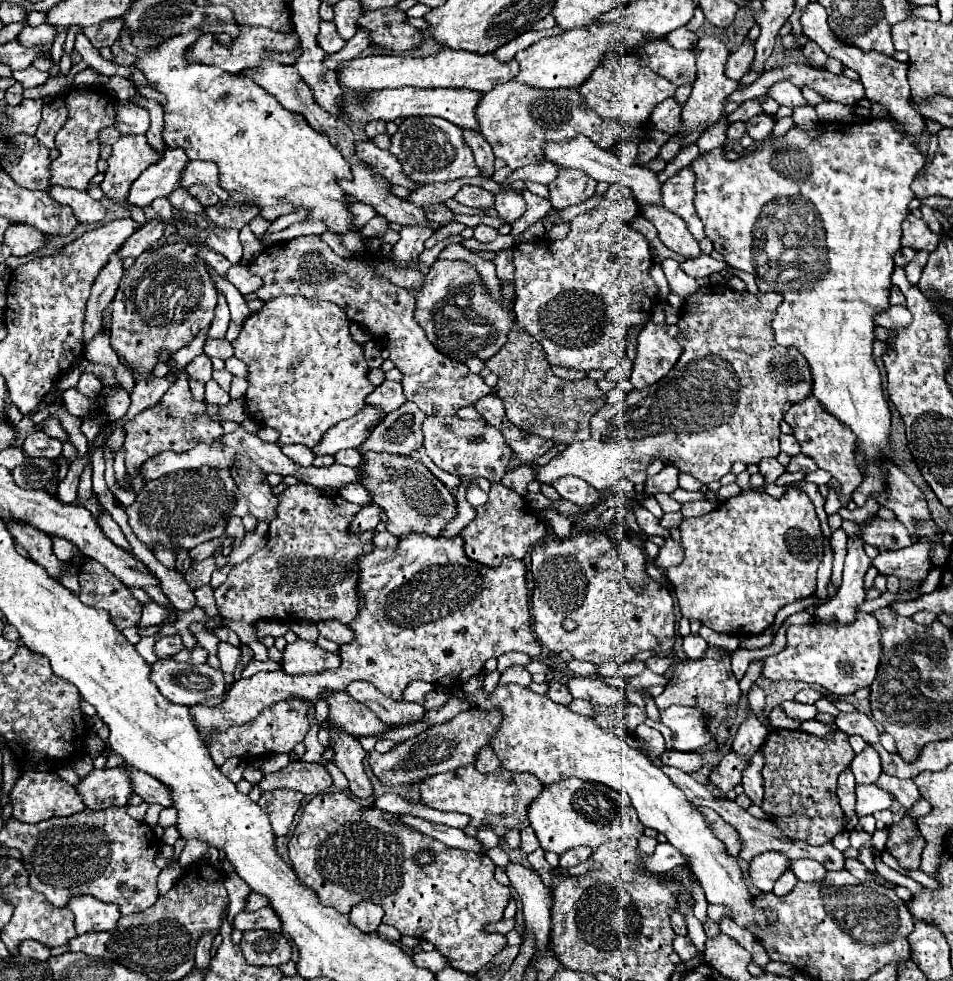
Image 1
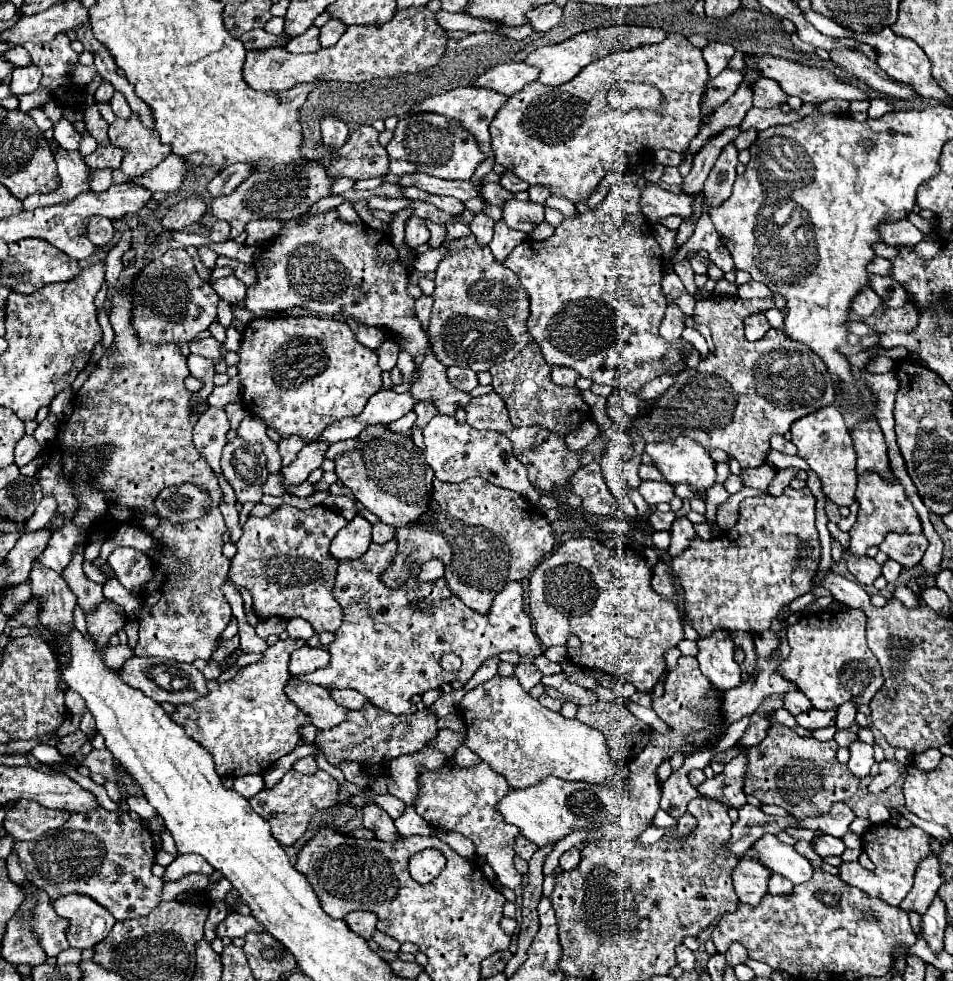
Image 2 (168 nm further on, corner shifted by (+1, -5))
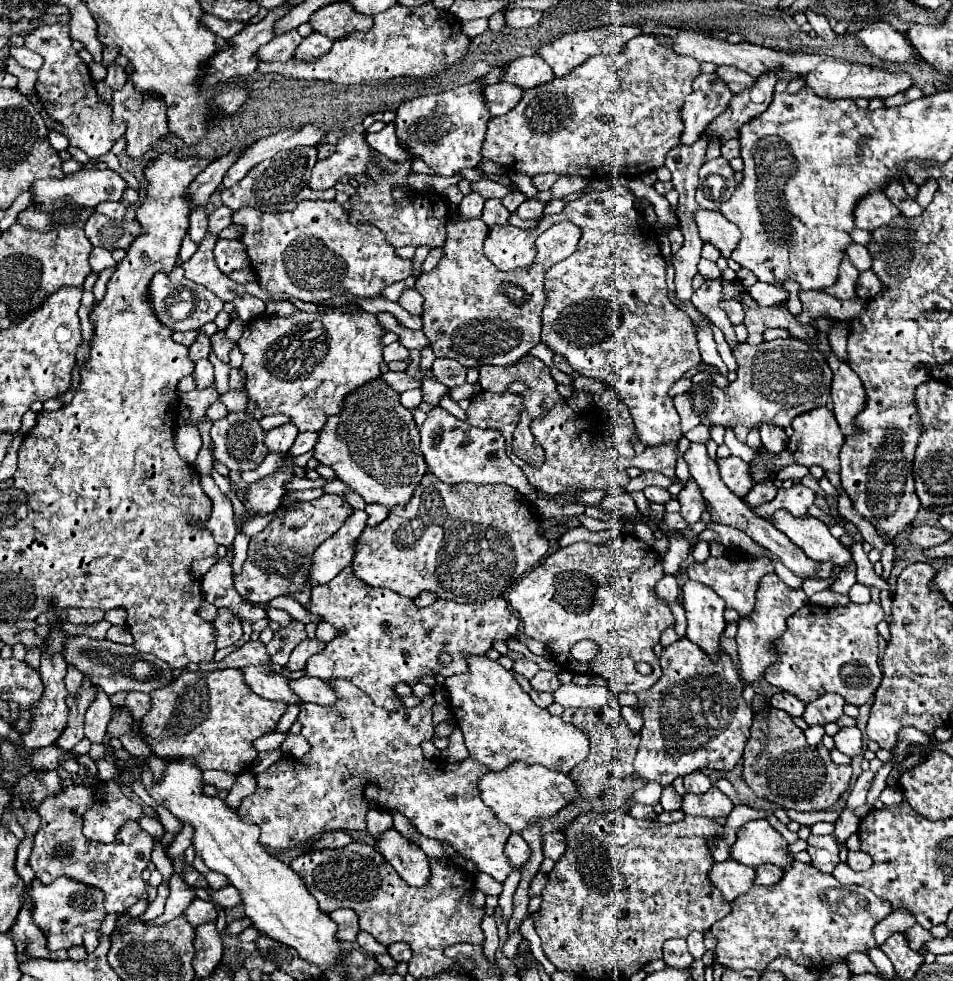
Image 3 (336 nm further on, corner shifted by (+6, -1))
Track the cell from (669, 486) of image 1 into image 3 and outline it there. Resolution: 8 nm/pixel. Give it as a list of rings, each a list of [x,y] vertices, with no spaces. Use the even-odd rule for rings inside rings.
[[[646,487],[644,495],[648,501],[656,501],[656,503],[666,503],[670,499],[670,493],[662,487]]]

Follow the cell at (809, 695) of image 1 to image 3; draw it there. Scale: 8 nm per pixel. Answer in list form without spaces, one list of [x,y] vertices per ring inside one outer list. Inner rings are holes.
[[[778,691],[776,695],[772,695],[770,705],[776,707],[776,709],[786,711],[792,717],[800,717],[804,713],[804,707],[806,707],[798,697],[794,697],[792,693],[784,693],[784,691]]]

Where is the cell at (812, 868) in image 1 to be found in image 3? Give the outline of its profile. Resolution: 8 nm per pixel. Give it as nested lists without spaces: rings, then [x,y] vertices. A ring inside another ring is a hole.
[[[764,819],[748,821],[738,829],[738,839],[730,857],[750,867],[772,863],[786,869],[794,863],[794,857],[788,851],[788,841]]]

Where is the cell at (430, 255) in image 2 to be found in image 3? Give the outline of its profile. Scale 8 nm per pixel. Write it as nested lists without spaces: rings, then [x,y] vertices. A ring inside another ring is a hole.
[[[302,201],[286,213],[262,213],[252,209],[240,209],[232,215],[232,221],[242,225],[242,243],[248,249],[258,283],[270,293],[272,301],[288,301],[290,297],[310,303],[322,303],[342,291],[360,299],[382,297],[382,289],[394,281],[402,281],[412,275],[414,261],[396,255],[394,247],[386,241],[384,233],[370,223],[352,223],[350,213],[336,201]]]

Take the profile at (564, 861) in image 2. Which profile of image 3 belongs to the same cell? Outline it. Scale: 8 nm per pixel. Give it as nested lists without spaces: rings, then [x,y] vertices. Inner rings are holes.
[[[552,833],[552,835],[544,835],[544,855],[550,857],[552,861],[562,859],[564,851],[566,851],[566,837],[564,833]]]

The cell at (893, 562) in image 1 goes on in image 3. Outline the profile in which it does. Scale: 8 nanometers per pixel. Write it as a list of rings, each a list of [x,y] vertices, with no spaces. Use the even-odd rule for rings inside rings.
[[[776,511],[772,523],[794,541],[808,557],[816,561],[830,561],[834,565],[846,567],[852,563],[852,553],[848,547],[836,539],[830,529],[816,517],[796,519],[788,515],[788,511]]]

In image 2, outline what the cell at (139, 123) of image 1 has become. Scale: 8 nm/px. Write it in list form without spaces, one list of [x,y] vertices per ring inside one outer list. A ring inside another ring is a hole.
[[[115,91],[113,93],[113,97],[111,97],[111,109],[113,109],[113,113],[117,115],[117,117],[129,117],[131,115],[131,107],[129,107],[129,103],[127,103],[127,99],[119,93],[119,91]]]

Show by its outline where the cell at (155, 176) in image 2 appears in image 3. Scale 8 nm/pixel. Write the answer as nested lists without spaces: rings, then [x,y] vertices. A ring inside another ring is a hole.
[[[90,169],[90,171],[78,171],[64,179],[42,179],[40,183],[34,183],[34,187],[30,191],[34,193],[36,203],[42,203],[44,207],[52,207],[52,211],[54,211],[62,203],[68,203],[68,201],[84,205],[84,207],[96,207],[102,201],[120,201],[126,189],[128,189],[128,183],[116,171]]]

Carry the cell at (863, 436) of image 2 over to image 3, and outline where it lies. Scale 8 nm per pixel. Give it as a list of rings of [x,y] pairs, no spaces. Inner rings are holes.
[[[834,353],[826,361],[834,373],[830,395],[838,425],[844,435],[858,435],[860,429],[854,425],[854,419],[860,411],[864,411],[866,405],[866,393],[860,383],[860,377],[850,369],[850,365],[842,363]]]

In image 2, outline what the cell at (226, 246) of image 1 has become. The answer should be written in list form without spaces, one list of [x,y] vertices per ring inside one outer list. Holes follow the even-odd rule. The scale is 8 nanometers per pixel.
[[[215,221],[213,227],[211,227],[209,237],[211,237],[213,243],[223,243],[223,241],[229,239],[229,231],[231,231],[229,223],[225,223],[225,221]]]

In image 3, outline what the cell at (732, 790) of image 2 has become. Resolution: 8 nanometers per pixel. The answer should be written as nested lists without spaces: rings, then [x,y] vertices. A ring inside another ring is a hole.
[[[712,787],[710,791],[696,795],[696,793],[686,793],[682,811],[686,815],[702,815],[702,817],[728,817],[732,811],[732,801],[718,789]]]

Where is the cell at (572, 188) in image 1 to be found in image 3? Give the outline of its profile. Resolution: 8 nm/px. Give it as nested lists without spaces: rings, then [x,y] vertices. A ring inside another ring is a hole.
[[[642,33],[636,39],[630,39],[626,49],[618,55],[594,55],[566,77],[556,77],[544,85],[526,89],[520,103],[512,111],[488,121],[482,157],[530,177],[538,173],[576,175],[582,179],[598,179],[608,175],[642,177],[644,173],[662,167],[664,155],[672,147],[680,145],[680,135],[684,131],[680,111],[684,99],[692,93],[694,79],[700,73],[700,61],[676,53],[672,39],[666,39],[664,43],[658,35]]]

